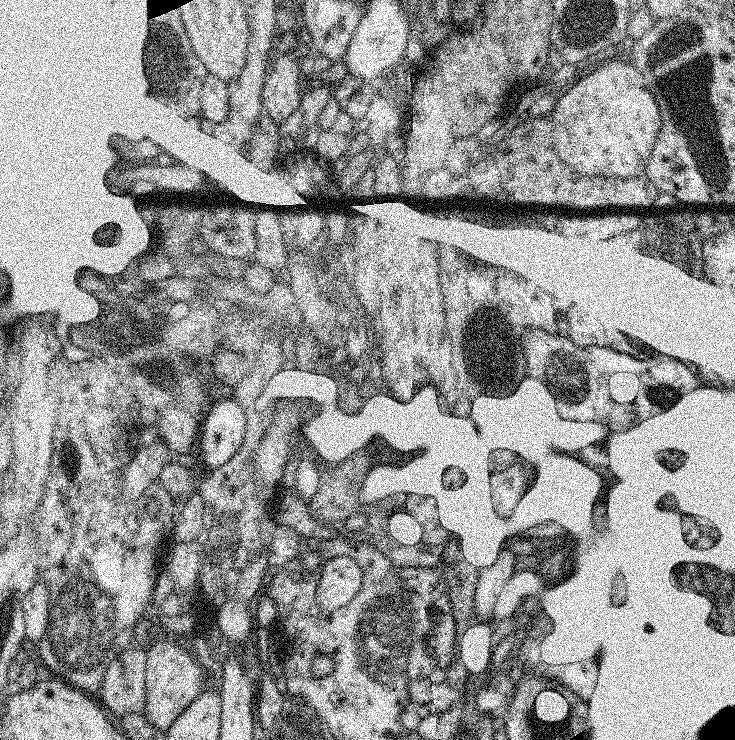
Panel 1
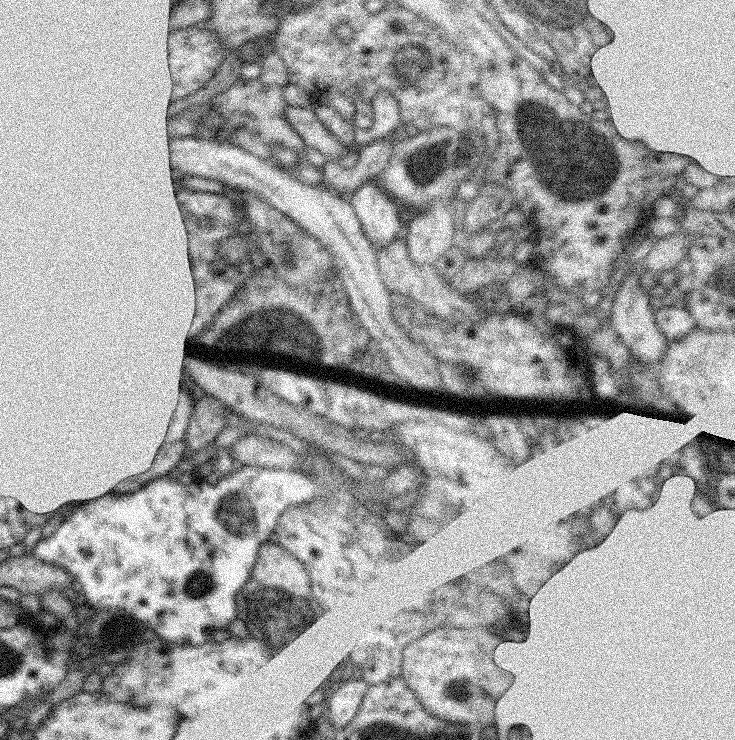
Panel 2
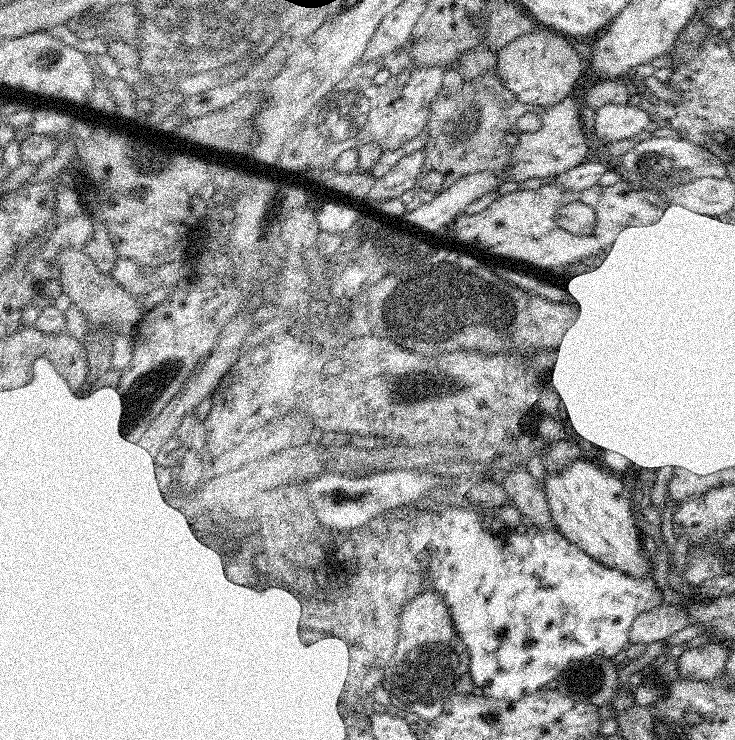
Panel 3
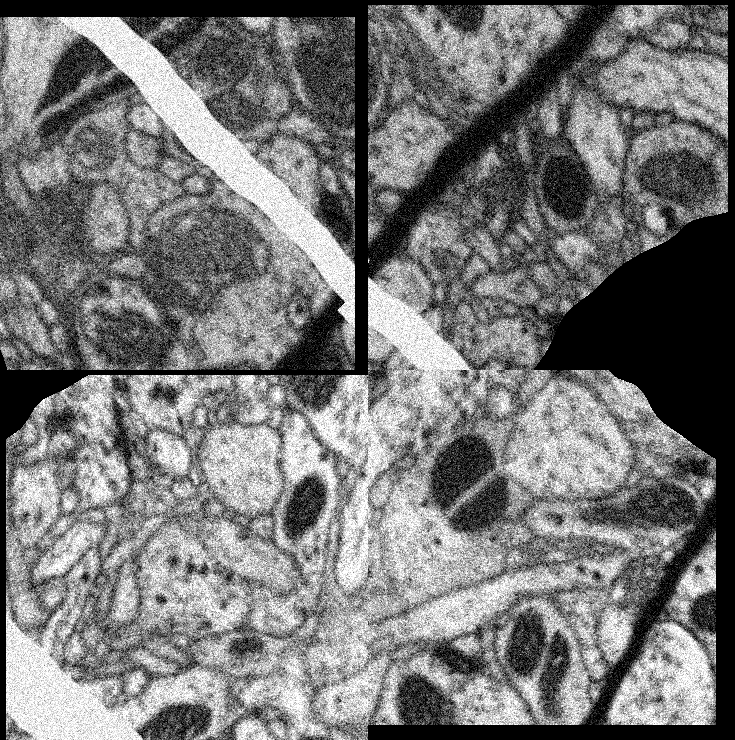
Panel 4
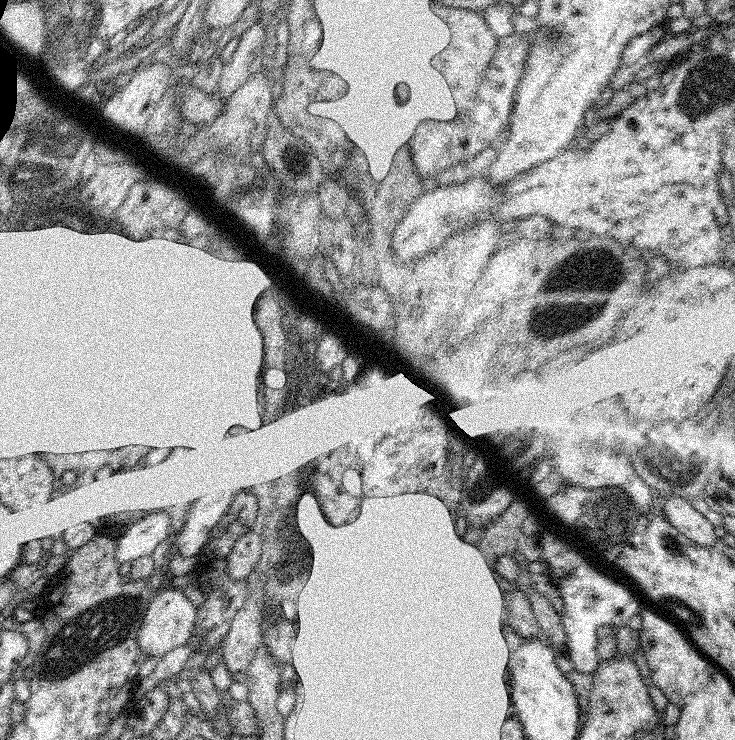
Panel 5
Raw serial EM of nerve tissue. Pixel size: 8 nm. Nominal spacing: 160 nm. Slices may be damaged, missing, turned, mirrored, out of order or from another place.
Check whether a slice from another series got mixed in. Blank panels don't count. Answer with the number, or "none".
none

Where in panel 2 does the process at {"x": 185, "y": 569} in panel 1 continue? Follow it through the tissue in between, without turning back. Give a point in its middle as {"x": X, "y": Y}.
{"x": 304, "y": 120}

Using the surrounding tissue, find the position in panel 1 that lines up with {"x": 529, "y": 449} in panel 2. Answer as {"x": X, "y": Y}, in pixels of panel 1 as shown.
{"x": 398, "y": 162}

